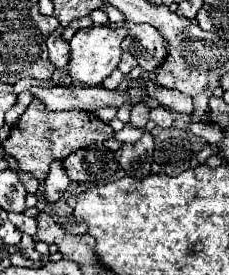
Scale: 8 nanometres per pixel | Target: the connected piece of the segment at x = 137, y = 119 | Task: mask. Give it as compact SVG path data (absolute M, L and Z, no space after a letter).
M147 103L135 105L135 107L131 109L131 125L133 125L133 127L145 127L147 121L149 121L149 111L151 111L151 107L149 107Z

